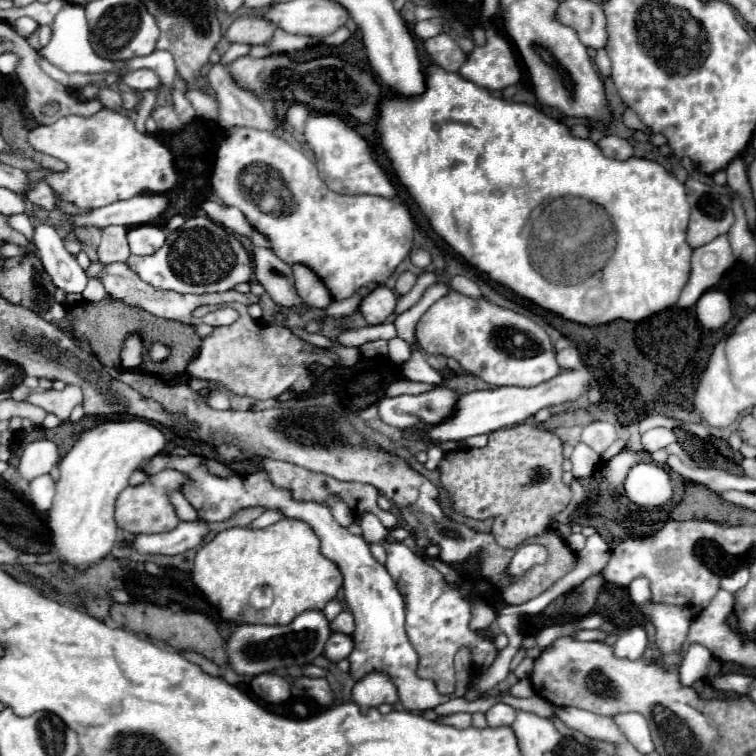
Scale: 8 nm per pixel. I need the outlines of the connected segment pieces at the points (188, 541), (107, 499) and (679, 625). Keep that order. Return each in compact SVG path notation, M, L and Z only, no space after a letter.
M203 520L181 522L175 530L165 534L139 534L129 546L141 554L181 554L191 548L199 548L209 534L209 528Z
M141 418L105 420L77 438L75 446L59 462L61 478L57 480L57 494L47 522L59 560L83 570L111 552L117 542L117 524L113 520L115 500L129 486L131 472L159 454L165 444L167 438L161 426Z
M647 602L645 606L635 606L643 616L651 620L655 626L655 636L657 636L657 646L663 654L679 652L685 638L687 630L693 620L693 612L687 606L669 606L669 604L655 604Z

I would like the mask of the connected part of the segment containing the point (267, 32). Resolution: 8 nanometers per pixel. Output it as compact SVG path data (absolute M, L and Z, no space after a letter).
M243 16L229 26L225 38L229 42L257 46L257 44L269 44L273 34L275 34L275 26L271 22L263 20L261 16Z

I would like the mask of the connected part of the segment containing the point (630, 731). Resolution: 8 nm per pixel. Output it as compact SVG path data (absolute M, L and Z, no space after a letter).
M627 712L627 714L617 714L613 718L619 728L625 732L625 736L629 738L629 742L643 754L653 752L653 740L651 740L651 732L649 732L649 724L645 716L639 716L639 712Z

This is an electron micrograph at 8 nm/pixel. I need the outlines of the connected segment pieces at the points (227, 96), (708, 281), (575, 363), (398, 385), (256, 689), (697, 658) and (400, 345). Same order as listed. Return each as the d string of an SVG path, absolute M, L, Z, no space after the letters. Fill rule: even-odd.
M211 64L205 74L205 80L217 92L217 102L221 106L219 120L223 128L247 126L269 132L277 128L277 120L265 114L265 108L259 98L249 90L239 88L223 64Z
M725 234L717 236L705 246L695 248L691 258L689 282L683 288L675 306L691 308L703 292L707 292L709 288L717 286L723 280L723 276L731 270L733 264L735 264L735 256L731 252L731 244Z
M569 346L561 352L557 352L557 362L563 370L573 370L573 368L579 368L581 366L581 358L579 358L579 352L575 346Z
M397 380L387 388L387 396L399 396L399 394L421 394L427 392L431 384L423 382L411 382L411 380Z
M259 674L251 680L249 686L255 696L269 704L283 704L291 696L289 682L279 674Z
M691 644L681 668L679 668L679 680L683 686L691 686L693 682L701 680L707 676L707 668L709 668L709 660L711 660L711 652L701 646L701 644Z
M393 338L389 340L389 358L395 362L395 364L403 364L409 360L409 344L403 342L401 338Z

